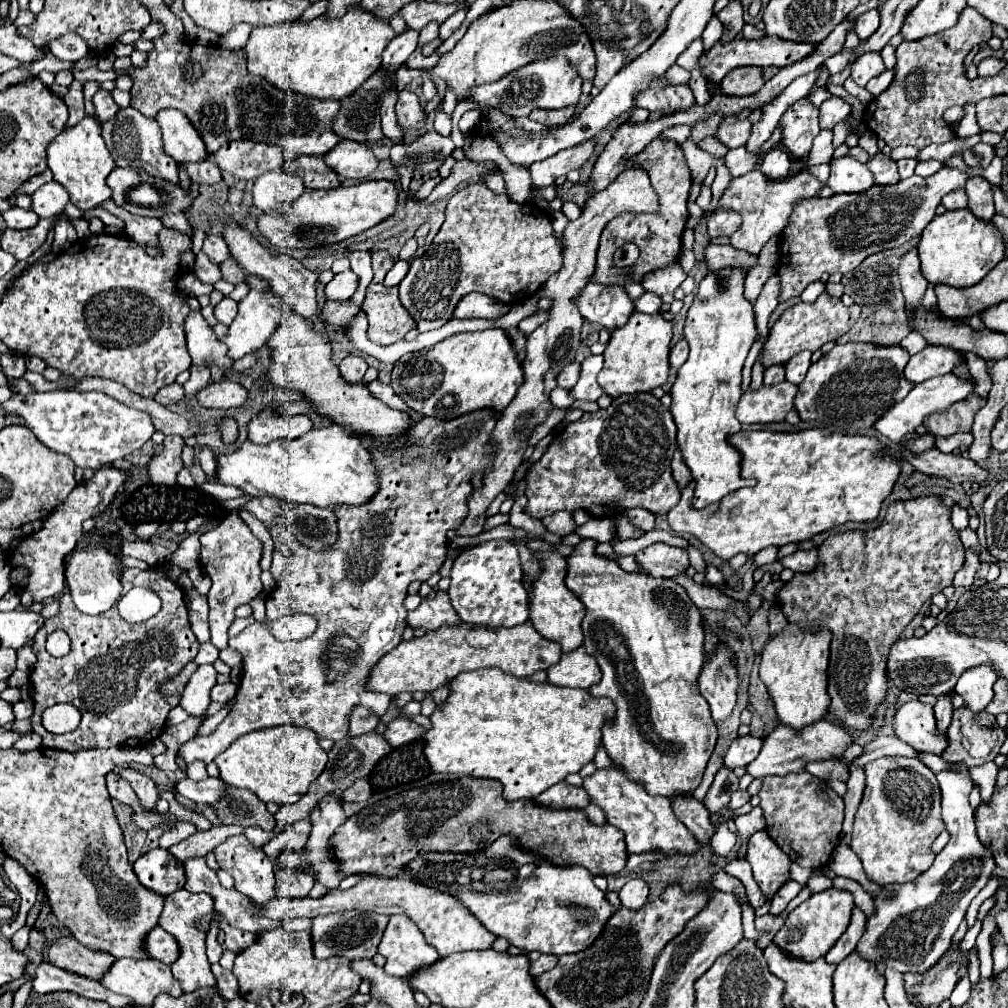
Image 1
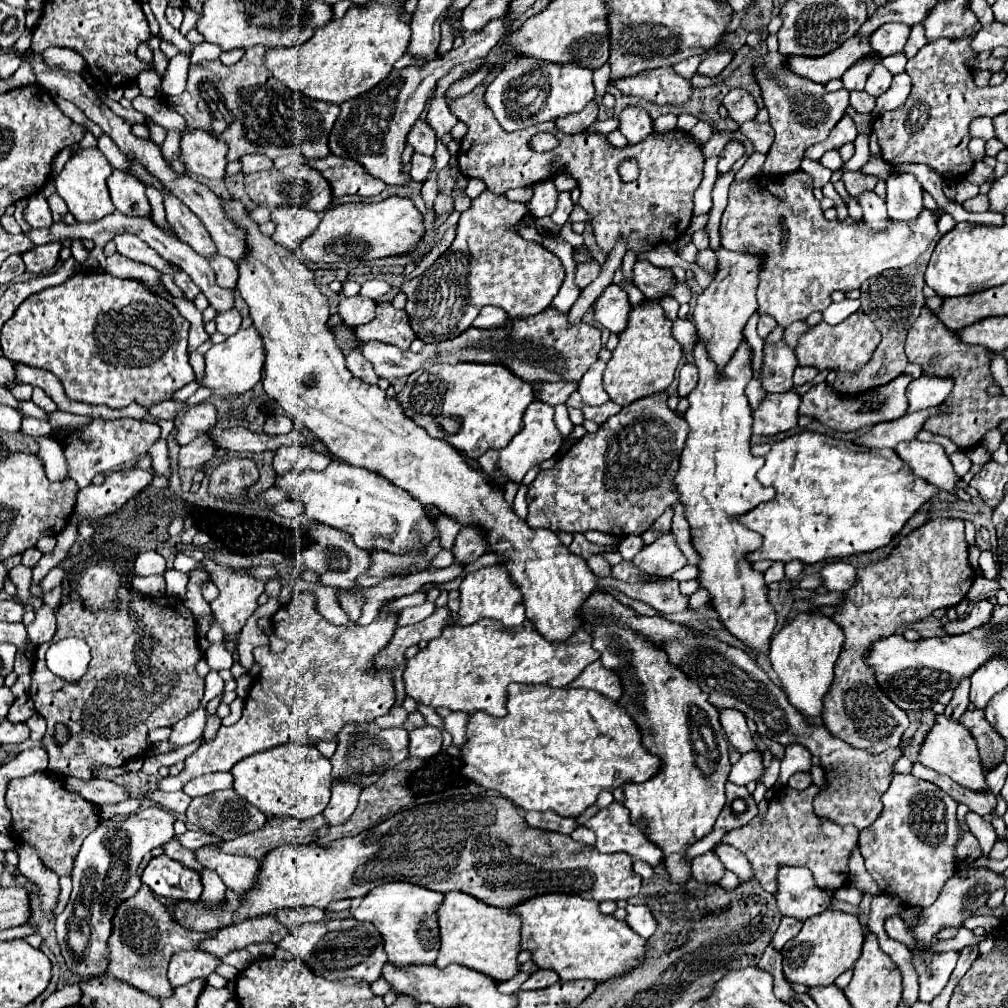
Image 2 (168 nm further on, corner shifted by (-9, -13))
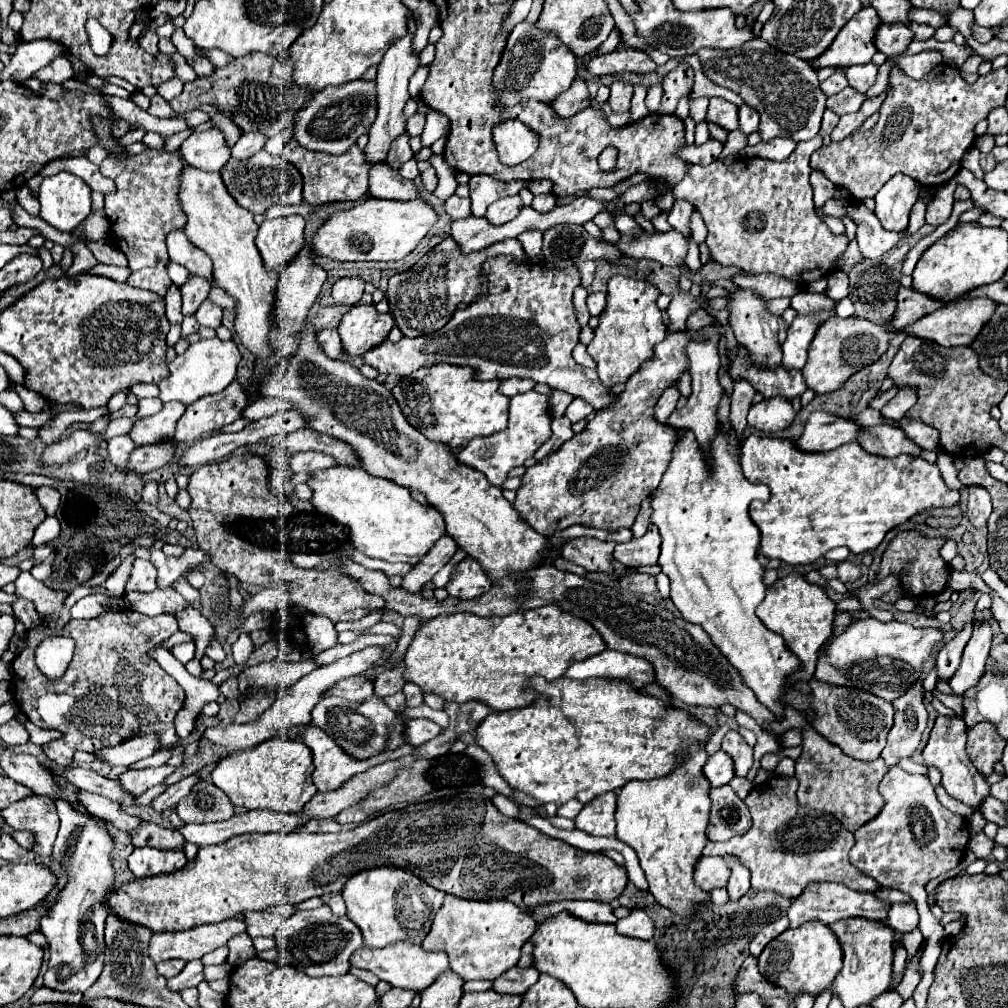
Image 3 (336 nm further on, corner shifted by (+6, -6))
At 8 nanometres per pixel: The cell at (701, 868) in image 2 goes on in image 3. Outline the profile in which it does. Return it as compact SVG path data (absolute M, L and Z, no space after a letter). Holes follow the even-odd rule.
M702 857L694 869L694 881L700 889L710 891L714 887L724 887L728 879L728 867L720 857Z

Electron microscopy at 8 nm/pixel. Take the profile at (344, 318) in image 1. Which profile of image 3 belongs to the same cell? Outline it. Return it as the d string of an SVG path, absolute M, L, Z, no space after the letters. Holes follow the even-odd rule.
M358 277L338 279L332 287L332 297L336 305L356 305L364 293L364 281Z

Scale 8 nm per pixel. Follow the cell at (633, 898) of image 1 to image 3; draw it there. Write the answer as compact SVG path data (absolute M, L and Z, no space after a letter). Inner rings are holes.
M632 909L626 917L616 921L616 929L620 935L638 937L638 939L652 939L654 923L642 909Z

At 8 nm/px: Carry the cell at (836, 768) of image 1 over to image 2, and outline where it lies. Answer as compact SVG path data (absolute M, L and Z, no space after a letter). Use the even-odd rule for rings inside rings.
M793 744L785 748L785 760L781 762L781 774L779 774L779 784L787 784L791 774L795 772L809 772L811 768L811 752L805 746Z

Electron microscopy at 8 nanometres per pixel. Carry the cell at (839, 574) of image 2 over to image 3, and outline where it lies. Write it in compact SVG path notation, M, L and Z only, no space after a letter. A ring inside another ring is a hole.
M842 561L836 565L838 567L838 579L842 583L848 583L848 581L856 581L860 577L860 567L856 567L854 563L850 561Z

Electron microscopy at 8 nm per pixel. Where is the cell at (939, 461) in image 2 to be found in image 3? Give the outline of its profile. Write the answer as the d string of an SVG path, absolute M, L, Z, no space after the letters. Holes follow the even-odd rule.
M876 425L864 429L858 443L868 453L882 455L882 457L896 457L902 453L910 457L920 457L922 453L922 447L918 447L912 439L908 439L902 429L894 429L890 425Z

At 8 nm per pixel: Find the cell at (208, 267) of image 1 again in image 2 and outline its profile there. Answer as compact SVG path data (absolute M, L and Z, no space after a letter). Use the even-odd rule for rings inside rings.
M167 130L167 138L161 144L161 154L165 158L165 162L177 172L177 174L185 175L185 168L179 160L179 140L181 140L181 132L179 130Z

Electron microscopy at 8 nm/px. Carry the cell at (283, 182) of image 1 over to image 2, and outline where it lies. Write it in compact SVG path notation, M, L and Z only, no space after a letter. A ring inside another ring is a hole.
M271 208L273 222L277 230L273 240L287 246L291 252L301 252L303 240L307 240L319 226L321 214L311 212L309 208Z

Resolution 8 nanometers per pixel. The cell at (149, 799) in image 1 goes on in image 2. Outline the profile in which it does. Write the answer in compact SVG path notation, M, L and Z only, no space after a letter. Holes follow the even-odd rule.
M149 806L137 816L121 820L119 832L117 822L105 820L97 824L97 828L87 836L87 840L83 840L71 872L73 890L69 904L55 920L55 934L61 946L61 956L67 968L79 976L79 982L87 982L91 978L101 978L107 974L107 940L111 936L111 920L115 916L115 910L121 902L139 892L143 882L137 874L137 866L147 852L175 836L173 822L175 818L167 810L159 806Z

